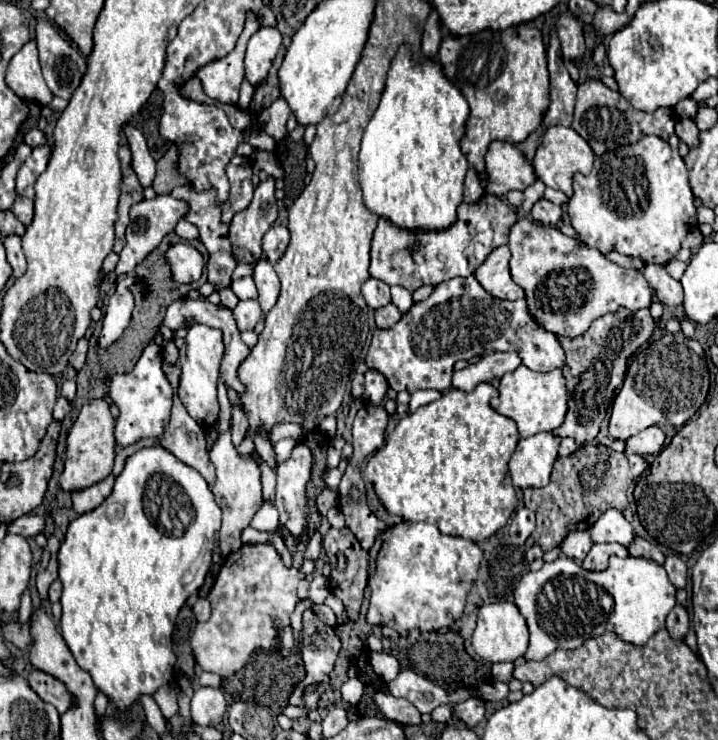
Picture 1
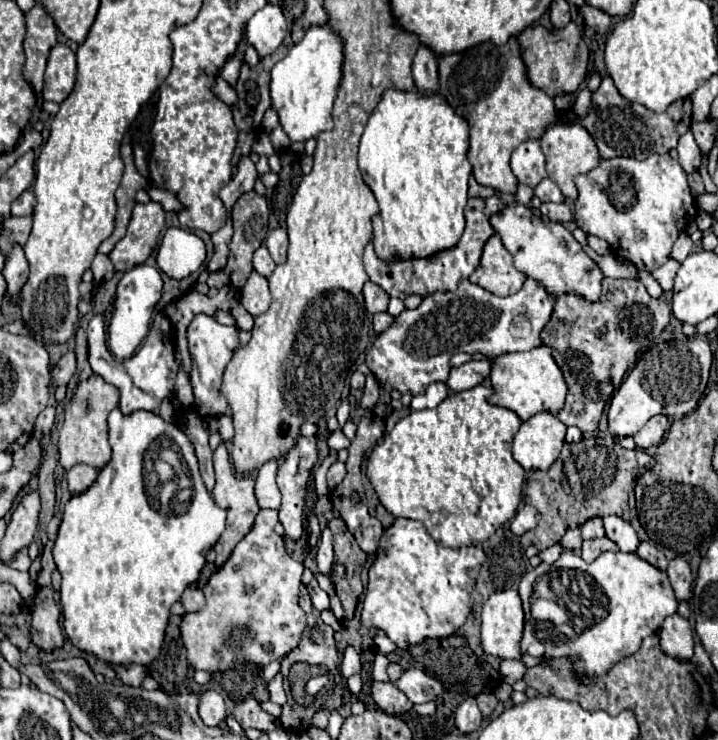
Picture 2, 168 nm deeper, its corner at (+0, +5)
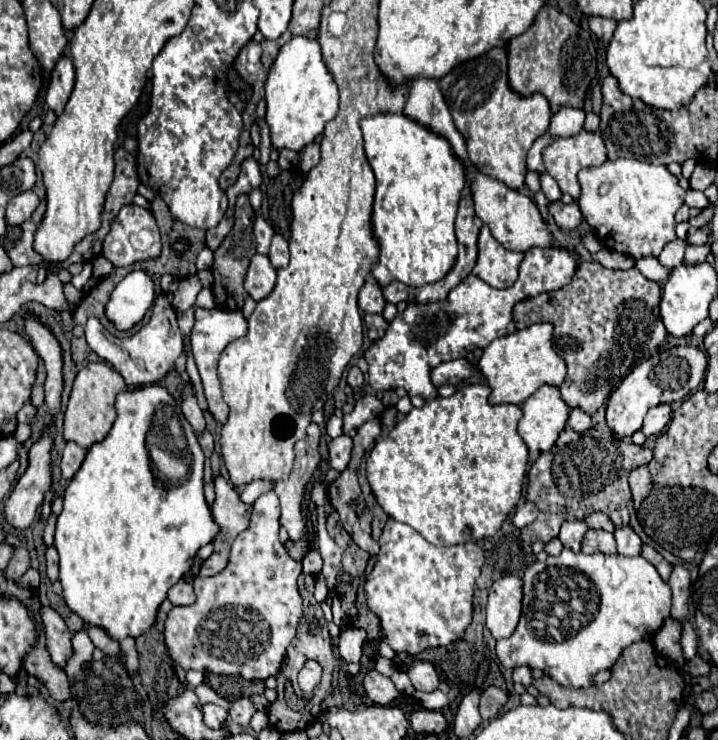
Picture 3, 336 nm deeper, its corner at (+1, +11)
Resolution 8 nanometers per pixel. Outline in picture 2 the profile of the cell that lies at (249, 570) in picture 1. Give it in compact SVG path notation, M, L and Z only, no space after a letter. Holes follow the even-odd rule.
M261 510L257 514L257 520L251 528L251 532L235 546L231 558L217 570L207 586L203 588L203 594L207 598L207 604L203 610L195 614L185 614L181 622L181 638L187 648L187 660L195 670L207 670L207 672L225 672L233 668L235 660L245 656L245 660L255 662L257 666L267 666L275 658L283 658L287 652L291 652L303 634L305 628L305 614L297 604L299 598L299 588L301 588L301 574L303 574L303 564L295 562L283 544L283 538L273 530L277 524L277 512L275 510ZM245 632L249 636L245 636ZM231 634L237 634L233 640ZM247 640L247 642L245 642Z

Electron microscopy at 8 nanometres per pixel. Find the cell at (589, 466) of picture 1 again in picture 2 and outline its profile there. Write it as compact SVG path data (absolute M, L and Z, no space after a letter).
M585 436L579 444L565 444L557 462L547 470L535 470L527 476L525 502L535 506L541 514L541 522L533 530L531 542L539 550L557 544L567 528L583 526L595 516L627 512L629 490L635 480L655 464L655 460L641 448L625 450L615 438Z

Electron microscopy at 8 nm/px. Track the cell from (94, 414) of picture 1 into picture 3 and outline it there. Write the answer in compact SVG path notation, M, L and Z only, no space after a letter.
M104 360L88 362L76 374L76 380L70 392L68 408L64 414L64 438L76 442L82 448L90 448L94 442L104 440L104 436L108 434L116 418L116 410L114 410L116 394L122 392L124 388L126 388L124 378L118 372L114 372L110 364L106 364Z

